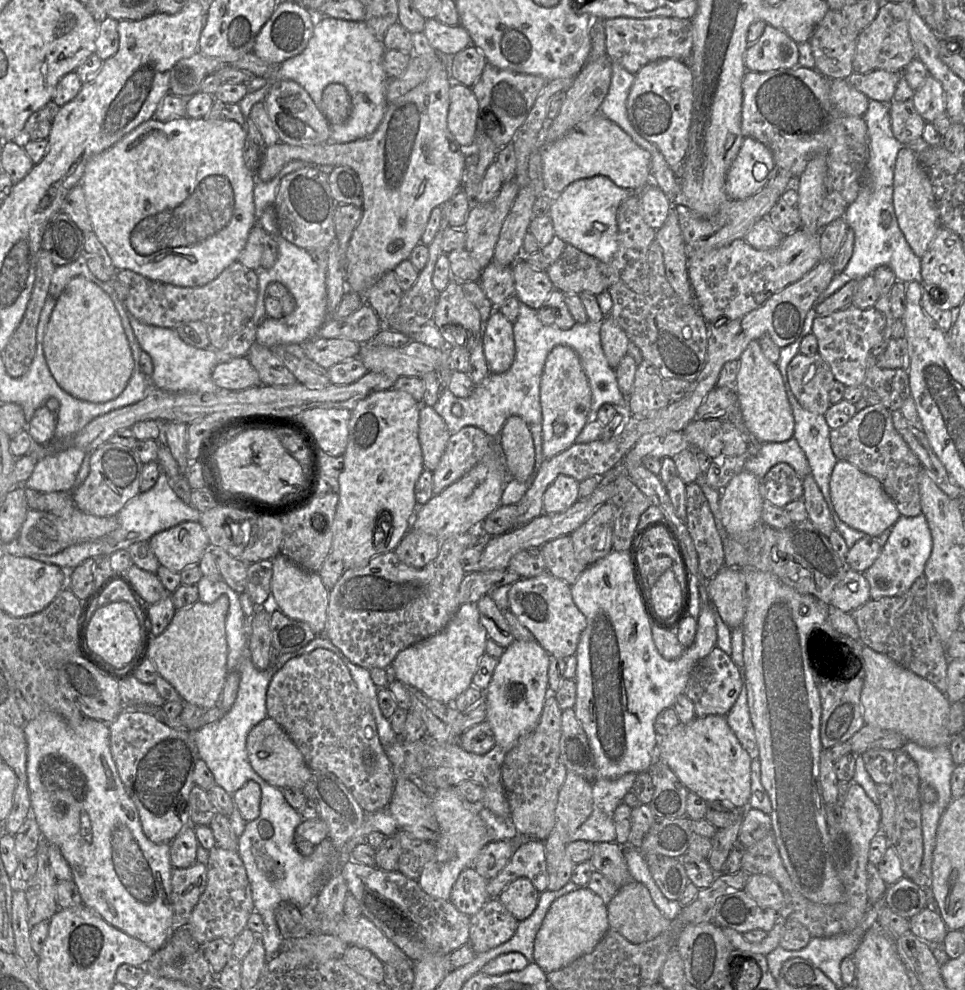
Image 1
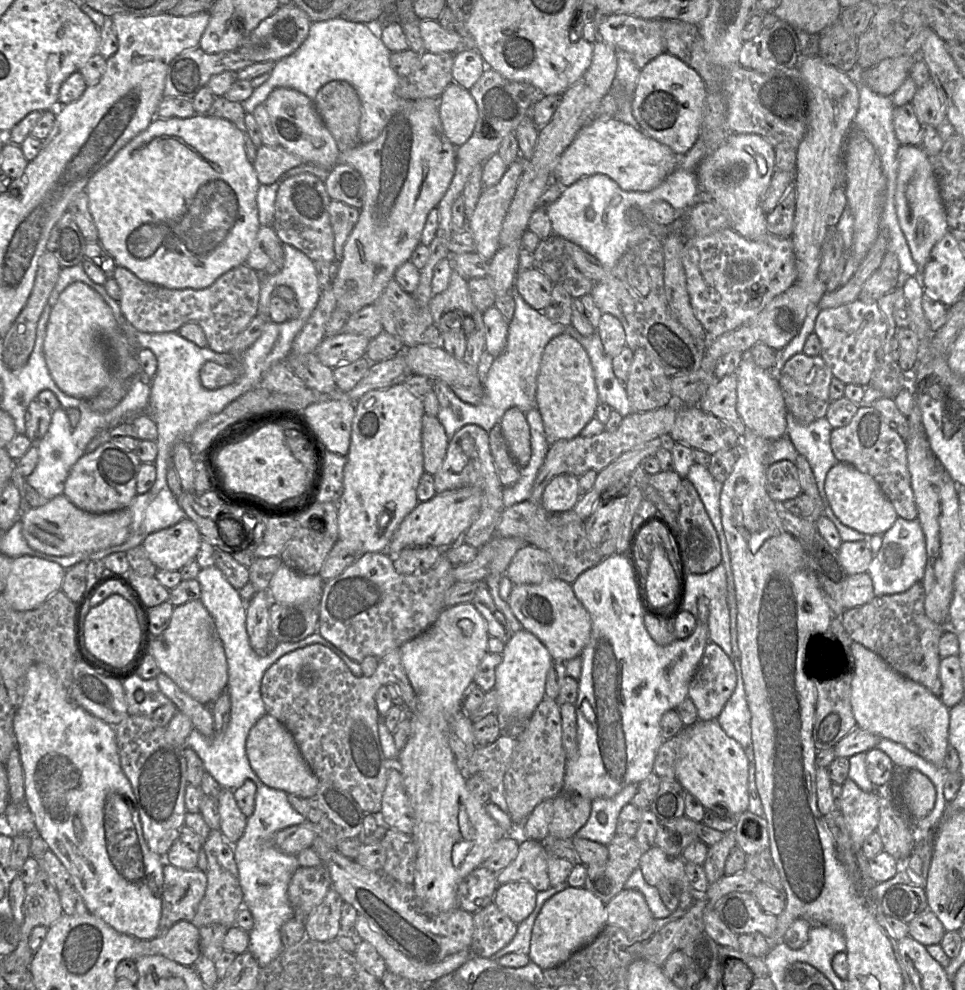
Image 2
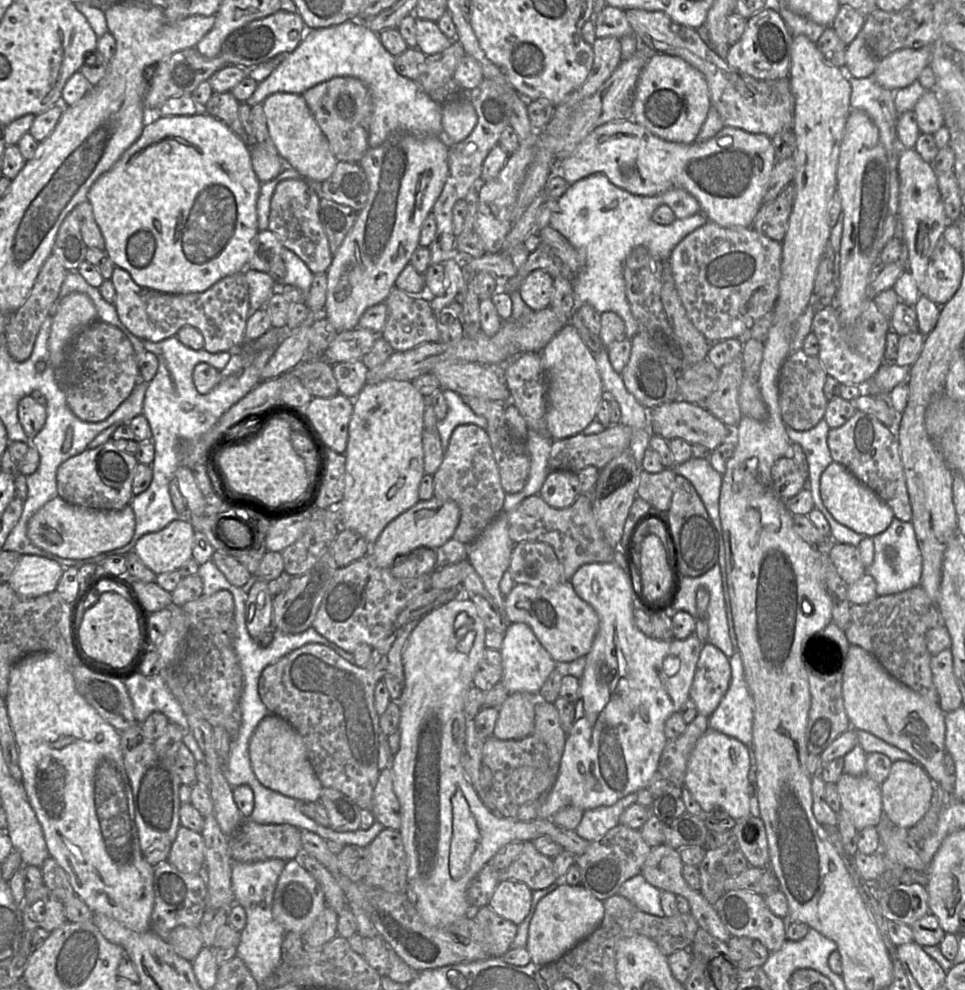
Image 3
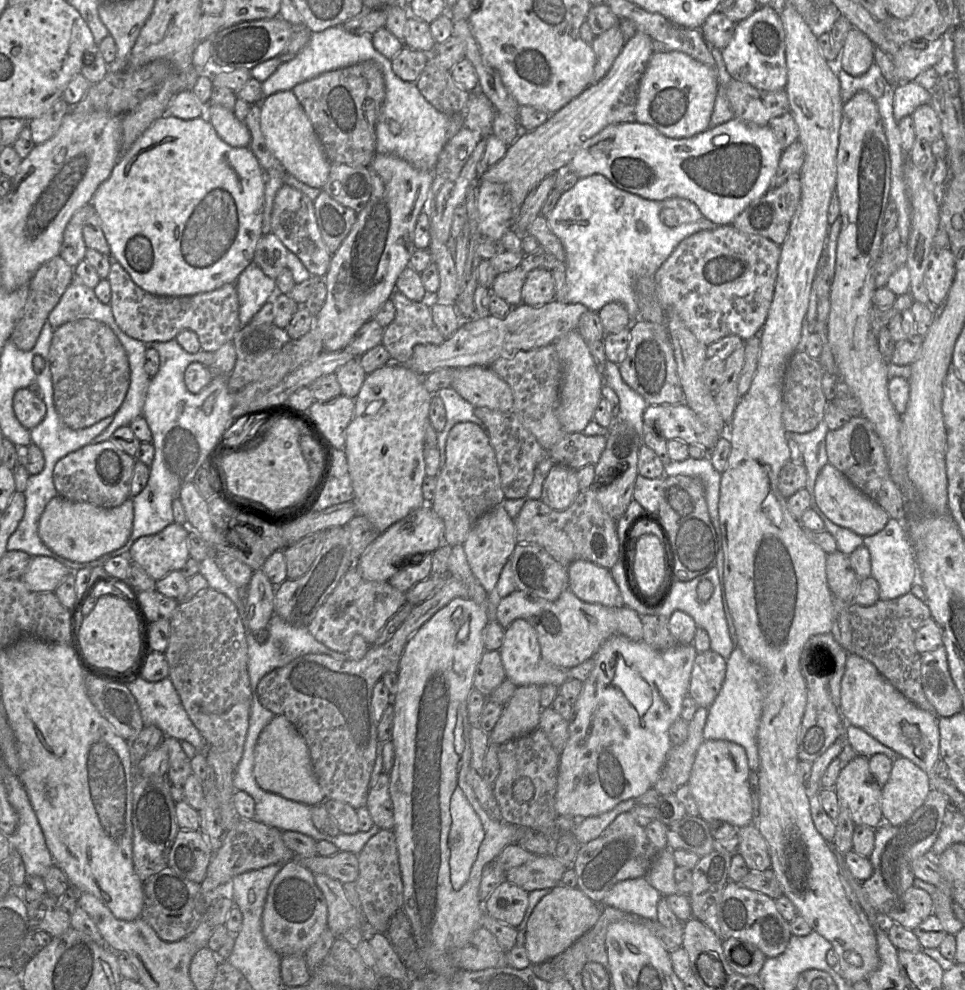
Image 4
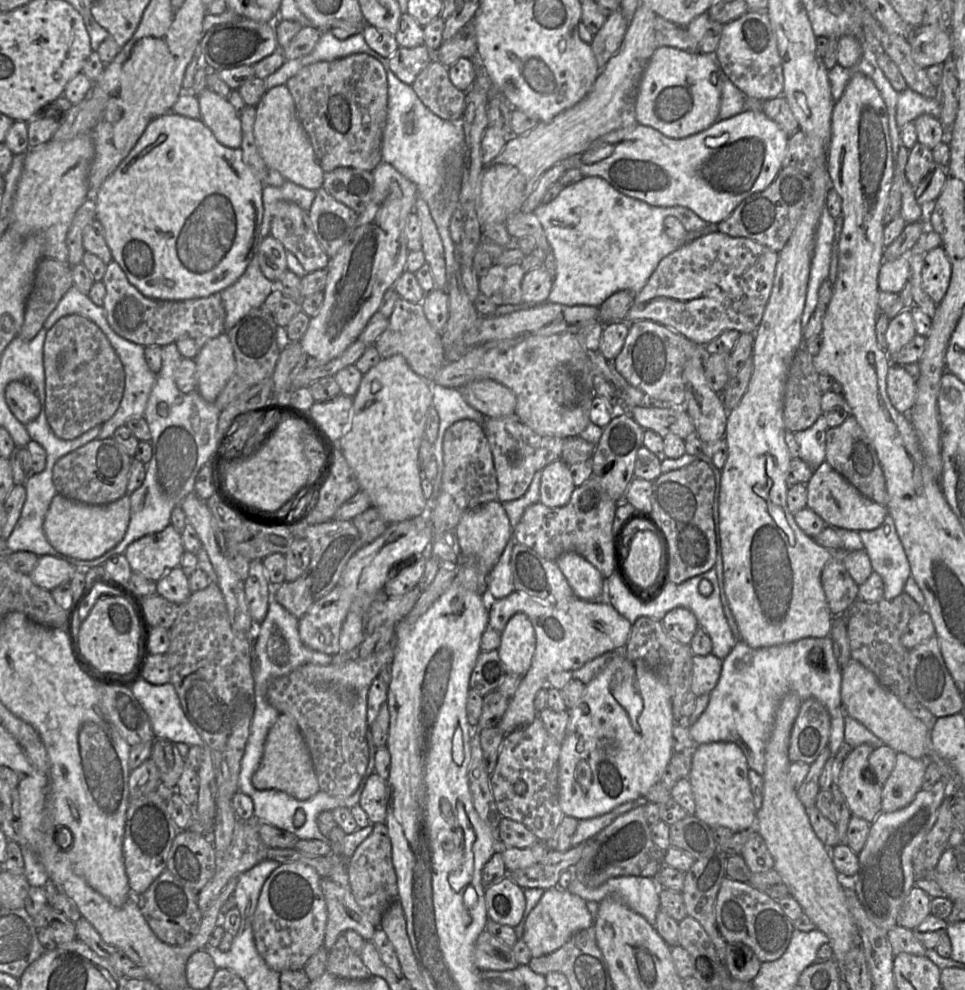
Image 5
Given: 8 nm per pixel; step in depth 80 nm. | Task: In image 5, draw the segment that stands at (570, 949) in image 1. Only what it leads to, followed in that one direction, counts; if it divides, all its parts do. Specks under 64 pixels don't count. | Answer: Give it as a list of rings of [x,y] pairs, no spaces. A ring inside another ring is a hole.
[[[560,887],[545,890],[544,894],[528,915],[523,932],[523,941],[532,958],[550,954],[562,947],[574,934],[589,928],[594,923],[587,903],[581,897]]]

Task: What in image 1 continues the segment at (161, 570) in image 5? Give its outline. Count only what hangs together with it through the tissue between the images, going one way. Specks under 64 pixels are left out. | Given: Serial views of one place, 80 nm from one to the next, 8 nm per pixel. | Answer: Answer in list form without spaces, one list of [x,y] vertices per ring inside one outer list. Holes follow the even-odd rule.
[[[199,521],[182,522],[156,533],[148,542],[159,564],[178,573],[198,565],[205,551],[211,548]]]

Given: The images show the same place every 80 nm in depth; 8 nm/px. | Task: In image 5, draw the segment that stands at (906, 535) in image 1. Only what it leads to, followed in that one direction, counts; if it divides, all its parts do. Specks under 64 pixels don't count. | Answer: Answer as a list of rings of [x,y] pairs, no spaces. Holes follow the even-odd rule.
[[[887,515],[883,523],[870,531],[859,531],[859,537],[872,566],[883,580],[883,599],[892,600],[904,591],[911,568],[894,521]]]

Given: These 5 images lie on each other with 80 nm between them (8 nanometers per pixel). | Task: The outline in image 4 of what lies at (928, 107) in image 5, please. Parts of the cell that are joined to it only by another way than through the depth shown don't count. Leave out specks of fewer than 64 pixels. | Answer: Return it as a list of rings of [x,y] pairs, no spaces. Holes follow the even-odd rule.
[[[918,81],[900,83],[894,90],[893,114],[896,121],[911,116],[923,104],[931,102],[931,92]]]

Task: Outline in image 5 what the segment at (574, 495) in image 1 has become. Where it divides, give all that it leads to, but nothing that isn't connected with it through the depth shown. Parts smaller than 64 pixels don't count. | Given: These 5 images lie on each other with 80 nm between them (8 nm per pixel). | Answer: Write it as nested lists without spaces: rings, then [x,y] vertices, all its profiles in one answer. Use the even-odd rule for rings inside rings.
[[[561,459],[542,469],[540,502],[548,507],[563,507],[571,499],[576,486],[569,465]]]

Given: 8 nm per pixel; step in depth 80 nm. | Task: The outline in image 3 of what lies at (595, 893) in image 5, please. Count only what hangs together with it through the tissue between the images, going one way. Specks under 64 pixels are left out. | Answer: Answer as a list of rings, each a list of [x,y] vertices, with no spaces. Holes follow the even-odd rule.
[[[641,874],[625,881],[617,892],[638,910],[658,917],[665,916],[660,904],[660,893],[661,891],[650,885]]]

